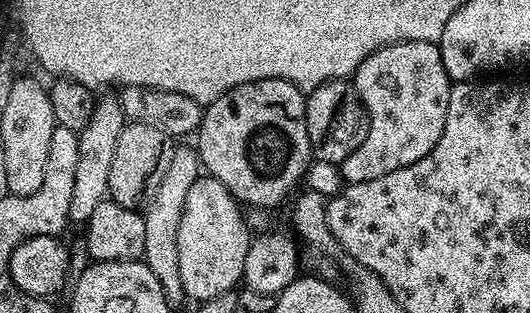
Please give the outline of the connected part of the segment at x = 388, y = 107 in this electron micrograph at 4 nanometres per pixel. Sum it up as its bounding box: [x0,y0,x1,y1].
[341,41,453,183]

